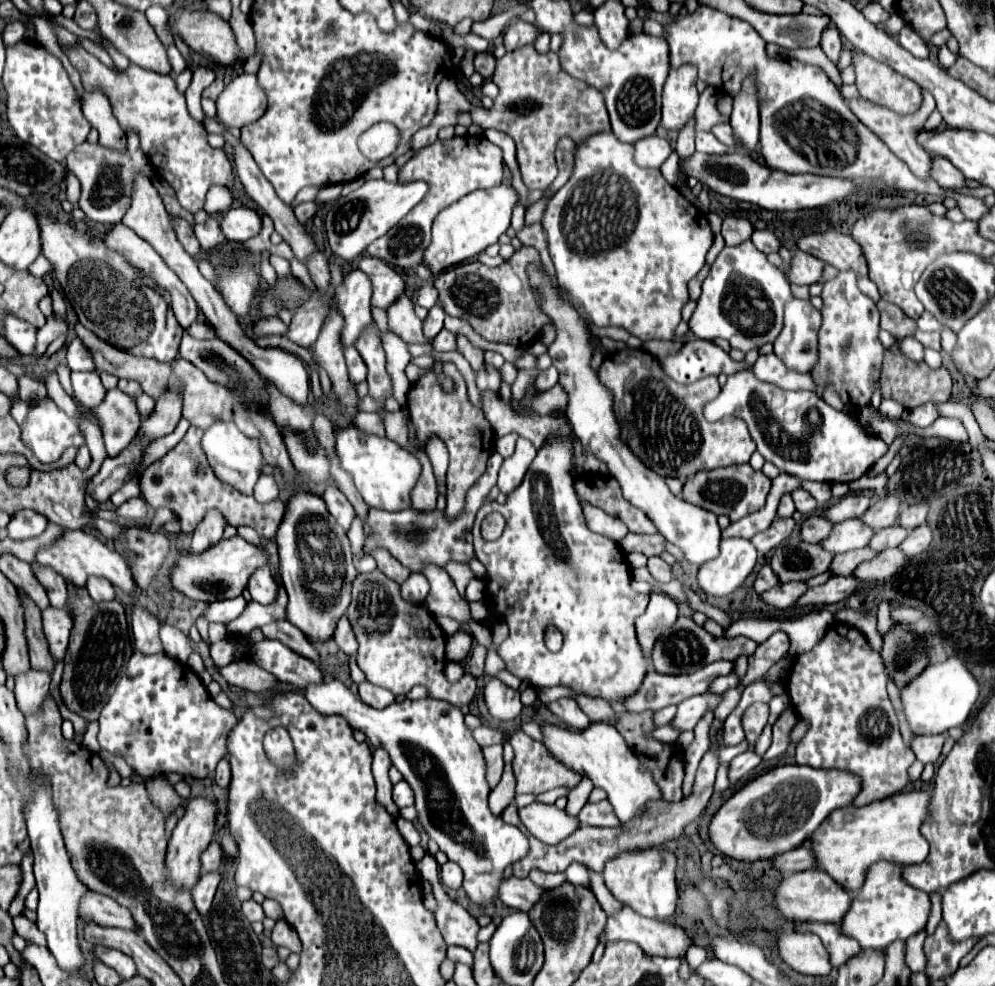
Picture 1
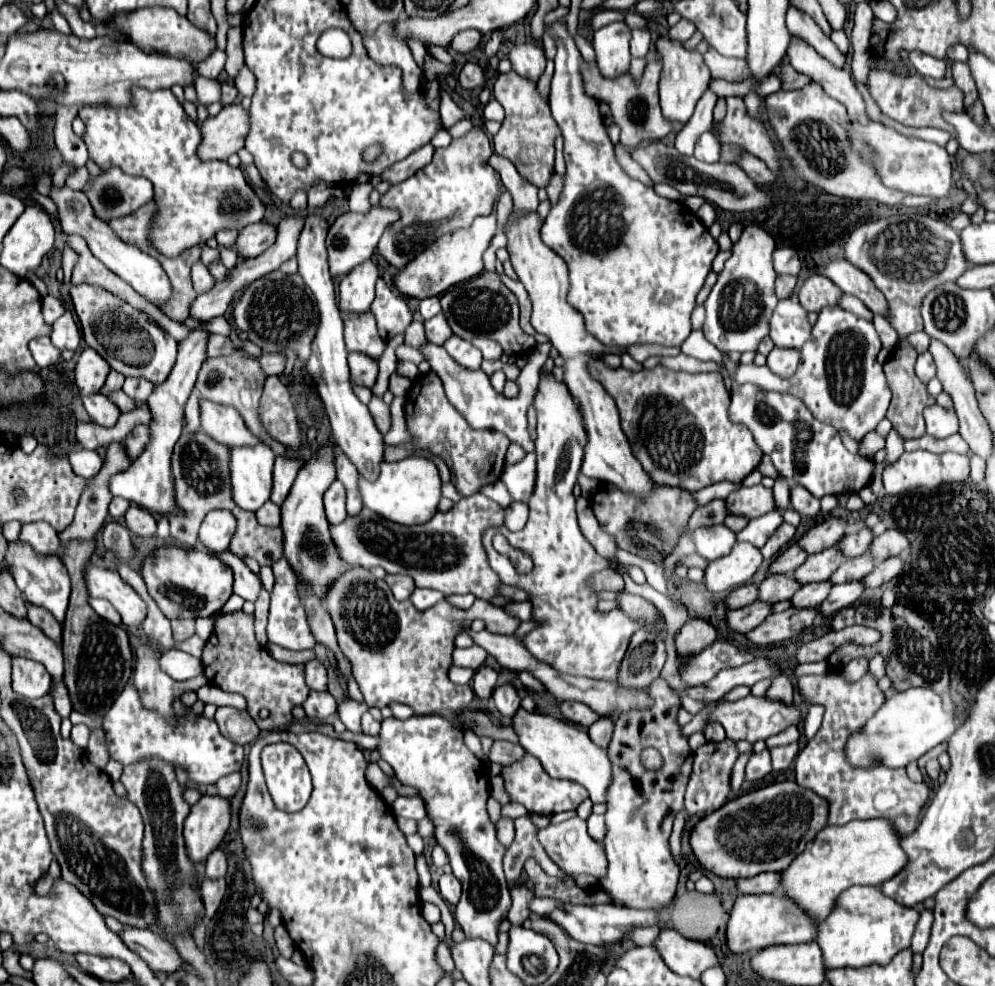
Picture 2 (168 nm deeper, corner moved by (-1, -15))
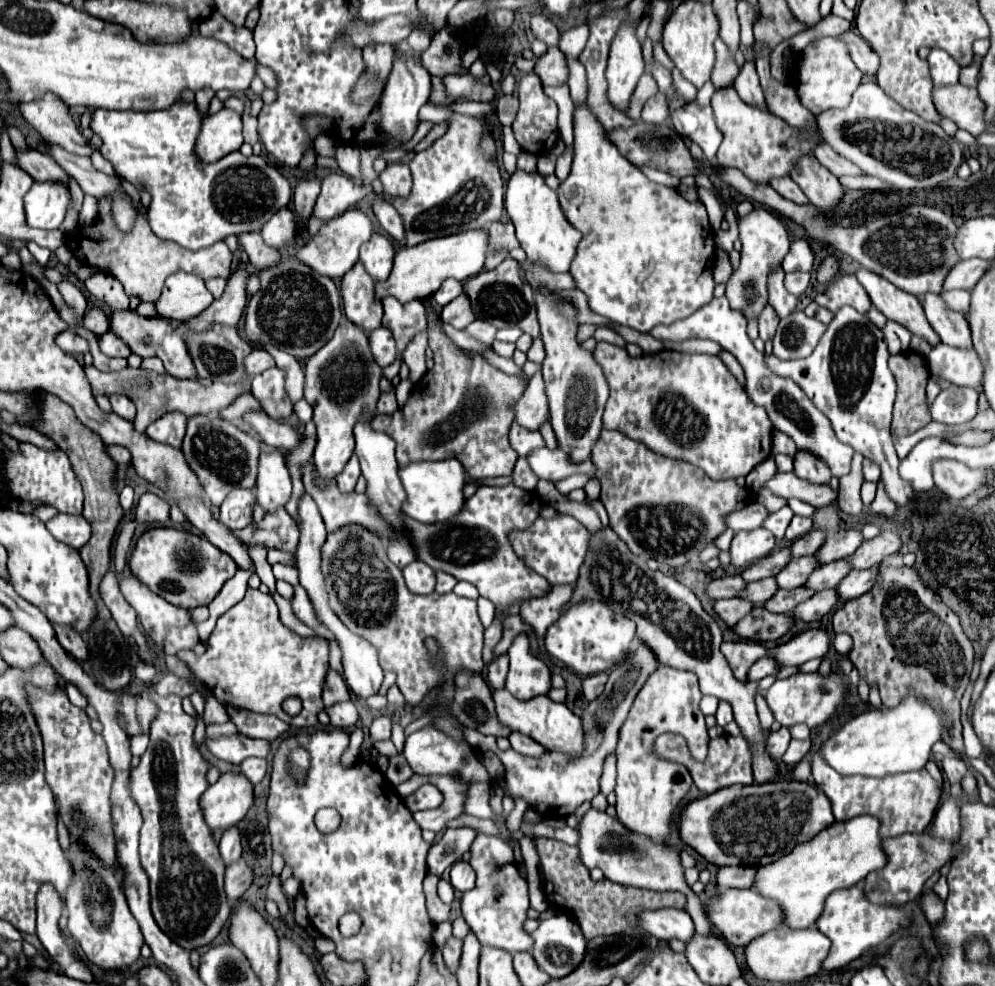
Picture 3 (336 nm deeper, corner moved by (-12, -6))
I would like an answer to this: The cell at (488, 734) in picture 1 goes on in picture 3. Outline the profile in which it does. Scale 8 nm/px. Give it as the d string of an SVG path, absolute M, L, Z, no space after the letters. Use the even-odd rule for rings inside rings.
M512 732L508 736L508 740L510 740L512 748L524 756L540 756L546 752L538 742L532 742L532 738L528 738L526 734L520 734L520 732Z

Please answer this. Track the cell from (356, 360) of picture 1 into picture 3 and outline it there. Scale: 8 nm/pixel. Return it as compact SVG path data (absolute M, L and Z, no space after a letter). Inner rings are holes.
M384 326L380 330L374 330L372 334L368 334L368 340L370 340L372 356L380 368L386 368L386 366L390 366L390 362L396 360L396 356L398 356L396 344L392 342L392 334L388 334L388 330L384 330Z

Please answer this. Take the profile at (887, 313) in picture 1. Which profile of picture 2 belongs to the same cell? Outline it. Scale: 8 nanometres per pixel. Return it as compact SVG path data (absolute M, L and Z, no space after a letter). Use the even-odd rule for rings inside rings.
M899 339L897 349L891 353L891 357L885 361L883 369L885 369L885 377L887 383L891 387L891 405L887 411L887 419L891 421L893 429L903 437L903 439L913 439L913 437L921 437L925 435L925 419L923 419L923 409L927 405L933 405L935 399L927 395L925 383L921 383L921 379L917 379L915 375L915 359L917 359L917 351L909 345L907 339Z

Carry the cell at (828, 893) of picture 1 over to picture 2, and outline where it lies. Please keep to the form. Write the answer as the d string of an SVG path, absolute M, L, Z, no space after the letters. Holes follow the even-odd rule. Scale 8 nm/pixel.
M739 895L727 923L727 947L731 953L751 953L777 943L805 943L815 939L817 923L795 903L779 895Z

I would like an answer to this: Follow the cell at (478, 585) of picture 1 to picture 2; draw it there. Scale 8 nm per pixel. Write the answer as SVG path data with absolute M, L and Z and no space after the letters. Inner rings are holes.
M447 595L445 599L447 599L451 605L461 607L461 609L471 607L471 605L473 605L473 601L475 601L475 597L473 597L473 595Z

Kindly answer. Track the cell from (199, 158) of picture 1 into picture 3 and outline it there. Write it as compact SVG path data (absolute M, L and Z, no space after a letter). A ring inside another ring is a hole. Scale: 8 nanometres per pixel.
M176 100L166 110L154 112L116 112L116 110L94 110L90 128L102 140L100 154L112 162L116 174L124 176L134 186L148 186L152 194L152 232L162 238L176 242L188 250L200 250L212 242L224 240L228 234L254 232L268 222L268 218L284 208L292 190L280 170L268 164L262 156L242 156L232 152L212 164L202 162L196 156L196 140L202 126L202 114L194 102Z

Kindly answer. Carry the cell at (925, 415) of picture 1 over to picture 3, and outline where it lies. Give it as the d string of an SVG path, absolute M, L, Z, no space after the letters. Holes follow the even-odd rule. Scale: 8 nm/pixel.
M950 386L932 402L932 418L942 424L966 424L976 416L978 392L974 388Z

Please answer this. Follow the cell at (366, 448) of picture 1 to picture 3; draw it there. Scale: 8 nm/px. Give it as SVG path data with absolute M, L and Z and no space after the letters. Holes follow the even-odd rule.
M454 458L448 460L422 460L422 462L410 462L402 468L398 468L398 476L406 490L406 500L402 502L402 512L418 522L444 522L462 508L464 496L464 468Z

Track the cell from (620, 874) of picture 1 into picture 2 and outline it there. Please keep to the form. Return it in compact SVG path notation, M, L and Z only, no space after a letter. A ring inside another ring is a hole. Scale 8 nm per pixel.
M657 677L649 685L653 707L649 707L649 711L629 711L629 715L619 715L609 743L613 783L609 783L605 811L607 835L603 839L609 869L601 887L611 895L615 905L661 911L675 895L679 867L669 851L669 835L675 815L683 809L693 751L687 743L687 735L681 733L681 725L677 723L681 699L677 699L673 691L675 689L663 677ZM645 747L655 747L663 755L665 765L659 771L647 771L641 765L639 755Z

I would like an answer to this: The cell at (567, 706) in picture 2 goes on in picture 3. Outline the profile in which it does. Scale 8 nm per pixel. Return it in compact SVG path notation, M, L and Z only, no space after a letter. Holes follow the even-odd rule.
M606 672L584 678L584 682L582 682L582 696L584 696L588 702L596 700L596 698L602 694L602 690L604 690L606 680L608 680L608 674L606 674Z

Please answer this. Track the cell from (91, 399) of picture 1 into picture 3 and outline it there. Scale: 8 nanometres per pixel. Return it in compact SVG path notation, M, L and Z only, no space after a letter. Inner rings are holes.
M110 396L110 404L112 404L112 410L118 416L122 416L124 420L132 420L136 416L136 408L134 408L132 400L126 396Z

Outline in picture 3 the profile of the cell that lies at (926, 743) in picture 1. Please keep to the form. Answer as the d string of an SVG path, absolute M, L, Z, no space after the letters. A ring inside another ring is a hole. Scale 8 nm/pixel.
M946 756L946 758L942 760L942 770L944 770L948 782L960 782L962 776L966 774L966 764L964 764L962 760L958 760L958 758Z

